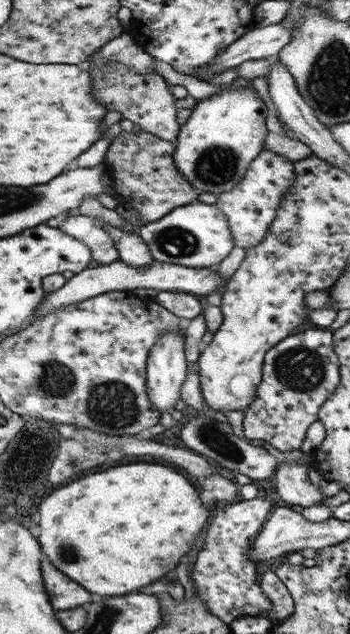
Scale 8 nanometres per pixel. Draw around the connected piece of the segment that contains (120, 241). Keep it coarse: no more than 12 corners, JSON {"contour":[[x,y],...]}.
{"contour":[[105,225],[119,251],[132,267],[155,261],[149,244],[138,234]]}

